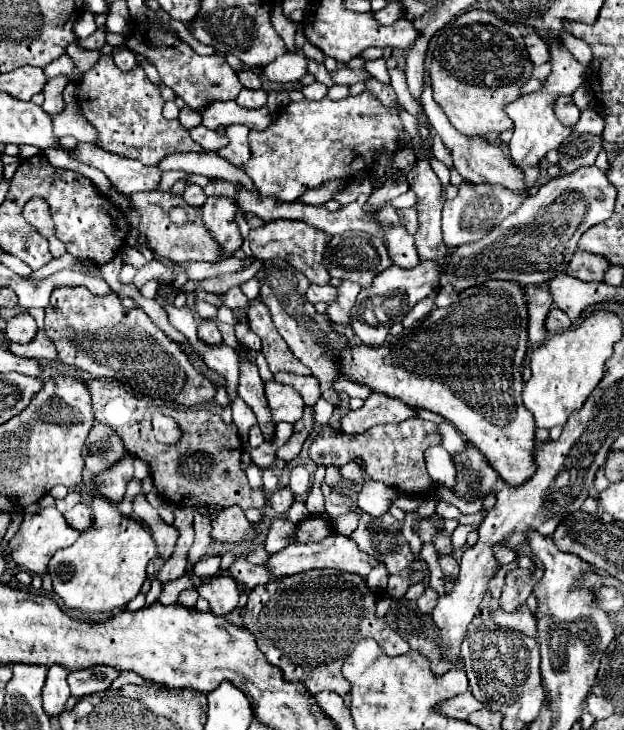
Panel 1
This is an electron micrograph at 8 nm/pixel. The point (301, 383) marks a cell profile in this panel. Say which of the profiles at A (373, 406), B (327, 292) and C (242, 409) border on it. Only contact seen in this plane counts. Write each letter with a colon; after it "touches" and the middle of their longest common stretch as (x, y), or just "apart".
A: apart
B: apart
C: apart

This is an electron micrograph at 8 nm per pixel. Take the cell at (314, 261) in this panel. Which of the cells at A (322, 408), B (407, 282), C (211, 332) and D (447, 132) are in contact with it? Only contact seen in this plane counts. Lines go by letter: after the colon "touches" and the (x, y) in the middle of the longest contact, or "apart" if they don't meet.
A: apart
B: apart
C: apart
D: apart

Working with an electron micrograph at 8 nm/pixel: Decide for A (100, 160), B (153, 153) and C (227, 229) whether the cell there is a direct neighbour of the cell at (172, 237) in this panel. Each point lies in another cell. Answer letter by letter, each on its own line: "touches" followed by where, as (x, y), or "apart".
A: touches (142, 191)
B: apart
C: touches (209, 234)

